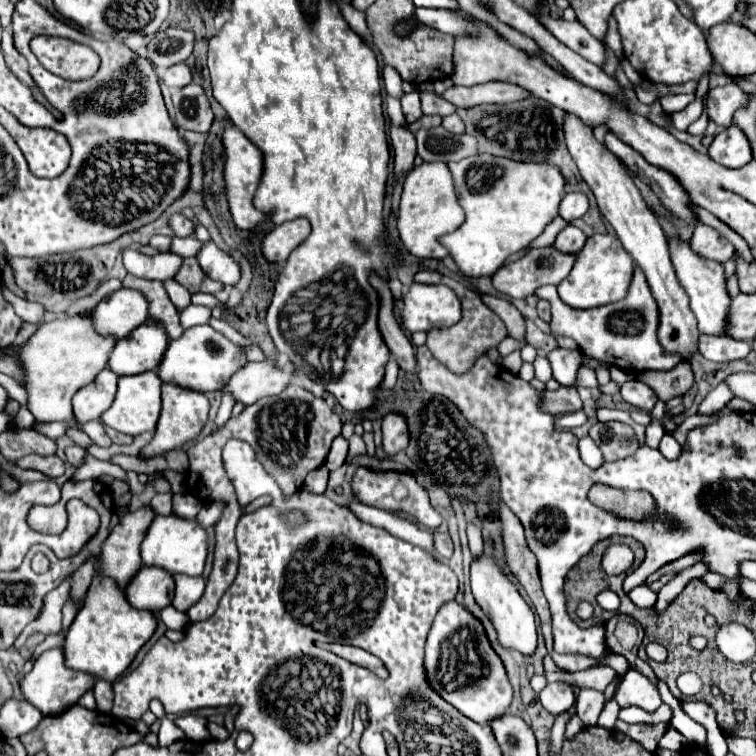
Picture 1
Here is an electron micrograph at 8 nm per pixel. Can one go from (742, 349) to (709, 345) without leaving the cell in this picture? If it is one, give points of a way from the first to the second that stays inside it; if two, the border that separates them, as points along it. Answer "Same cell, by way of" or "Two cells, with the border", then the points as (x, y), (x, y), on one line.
Same cell, by way of (741, 348)

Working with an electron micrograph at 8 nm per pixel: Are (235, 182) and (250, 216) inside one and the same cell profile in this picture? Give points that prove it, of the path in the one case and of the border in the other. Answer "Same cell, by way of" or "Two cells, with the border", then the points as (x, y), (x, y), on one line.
Same cell, by way of (245, 198)

